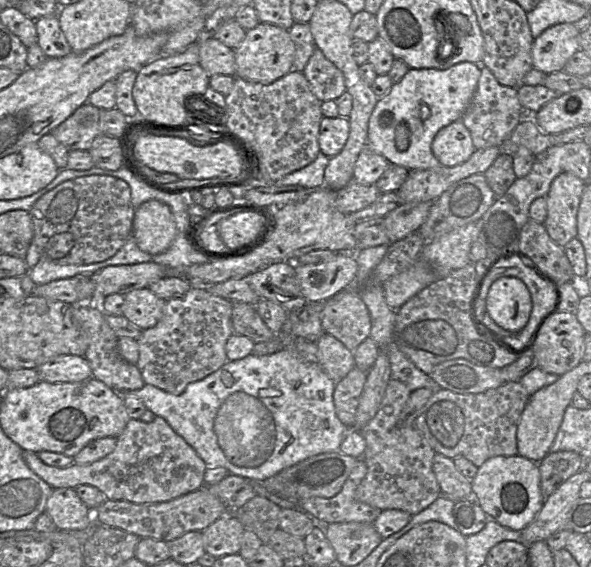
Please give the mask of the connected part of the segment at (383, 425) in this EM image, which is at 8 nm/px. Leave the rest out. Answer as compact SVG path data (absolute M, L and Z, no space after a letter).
M390 379L376 415L361 428L366 441L362 459L367 473L357 487L355 497L381 510L399 509L415 515L442 493L433 471L436 452L414 425L398 427L398 419L411 392L405 383Z

